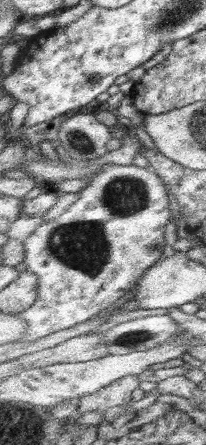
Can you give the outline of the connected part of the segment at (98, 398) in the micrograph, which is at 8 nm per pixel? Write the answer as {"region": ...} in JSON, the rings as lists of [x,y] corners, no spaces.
{"region":[[[127,376],[110,386],[98,391],[98,393],[85,395],[79,400],[79,411],[88,413],[88,411],[108,411],[116,405],[124,405],[132,399],[132,393],[140,387],[137,376]]]}

